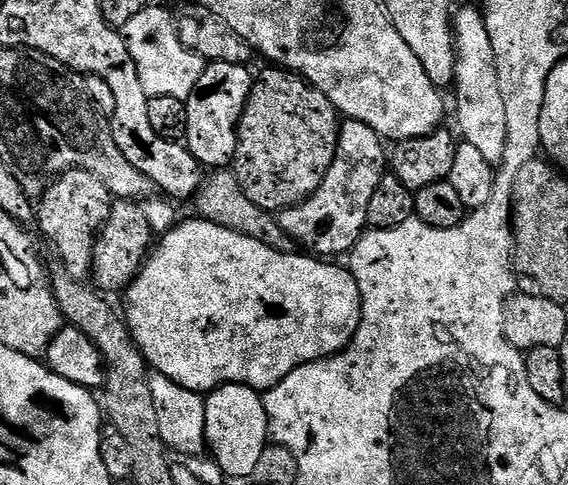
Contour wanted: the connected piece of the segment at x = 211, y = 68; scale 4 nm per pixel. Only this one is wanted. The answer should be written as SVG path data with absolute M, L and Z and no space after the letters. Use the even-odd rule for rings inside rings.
M227 61L206 63L195 90L185 101L187 130L183 143L200 164L209 170L225 170L232 165L237 149L237 127L253 89L254 73L244 68L244 63Z

